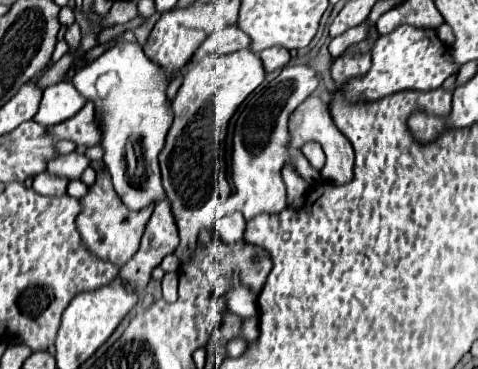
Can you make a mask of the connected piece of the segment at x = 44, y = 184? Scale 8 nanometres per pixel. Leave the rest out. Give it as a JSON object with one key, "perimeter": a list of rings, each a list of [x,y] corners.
{"perimeter":[[[48,171],[40,173],[34,177],[34,191],[40,193],[40,195],[50,195],[50,197],[60,197],[60,195],[66,195],[66,187],[68,187],[68,181],[66,177],[58,177],[58,175],[52,175]]]}

